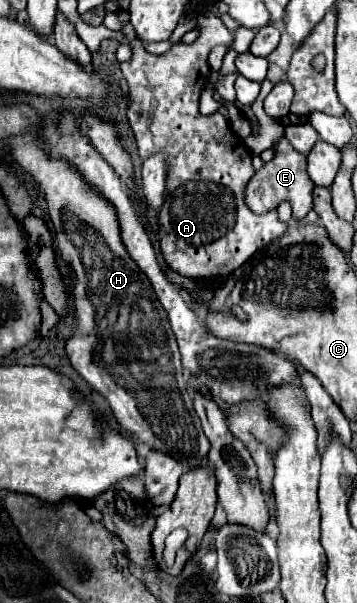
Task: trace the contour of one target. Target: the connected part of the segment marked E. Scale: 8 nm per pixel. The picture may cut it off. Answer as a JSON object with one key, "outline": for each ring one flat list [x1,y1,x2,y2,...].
{"outline":[[283,137,275,145,273,159,269,163,265,163,259,171,255,171,255,175,249,179,249,183,245,187,245,203,253,213,263,215,263,213,277,209,279,203,289,201,293,207,293,219,301,221,313,209,313,187,315,187,315,183,311,181,311,177,307,173,307,157,301,155]]}

